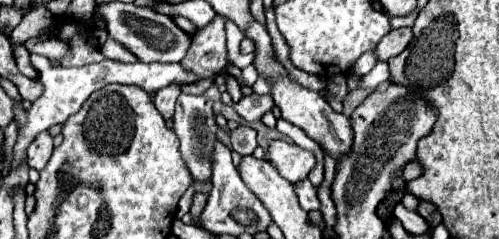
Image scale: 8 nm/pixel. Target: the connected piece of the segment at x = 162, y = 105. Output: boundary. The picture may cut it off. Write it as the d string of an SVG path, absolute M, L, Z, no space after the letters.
M172 85L172 87L164 87L156 93L154 97L154 107L164 115L166 121L172 119L172 113L174 113L174 105L176 105L176 99L178 95L182 93L182 85Z

